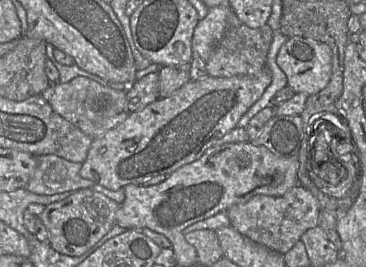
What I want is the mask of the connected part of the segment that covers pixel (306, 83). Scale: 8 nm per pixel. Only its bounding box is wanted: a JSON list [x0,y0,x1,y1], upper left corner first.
[276,37,332,95]

